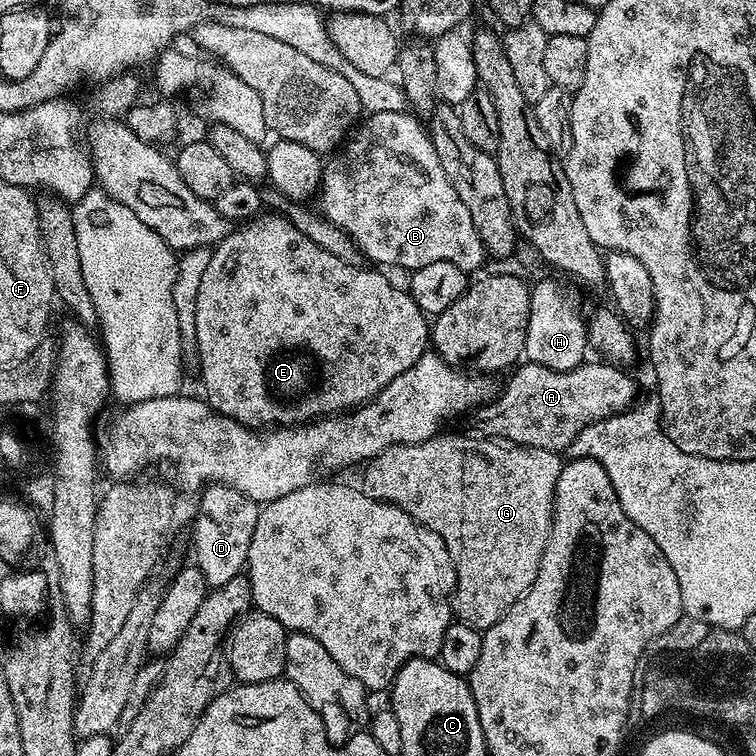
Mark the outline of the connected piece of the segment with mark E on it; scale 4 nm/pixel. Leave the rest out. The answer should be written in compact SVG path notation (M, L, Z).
M265 214L257 215L255 218L249 219L247 222L241 223L239 226L233 227L228 235L211 249L212 257L204 264L204 269L200 272L200 285L196 288L196 305L192 308L192 328L196 331L196 356L200 359L200 380L204 383L203 395L206 401L214 411L220 415L226 415L245 425L250 429L263 429L265 426L293 426L305 425L311 421L317 421L323 417L333 417L337 414L351 413L359 408L360 405L367 404L375 399L388 383L394 381L394 378L401 375L404 371L414 366L416 362L426 353L426 349L430 344L430 320L424 315L419 306L414 302L414 298L408 295L403 287L395 288L386 277L383 276L383 271L377 270L375 267L357 266L354 264L344 264L340 258L336 258L333 254L328 254L326 250L320 249L306 235L300 234L295 226L287 220L283 214L277 216L264 216Z

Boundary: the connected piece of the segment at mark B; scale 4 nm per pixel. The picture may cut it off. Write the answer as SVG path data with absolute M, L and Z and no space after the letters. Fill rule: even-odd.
M407 111L374 112L365 115L351 129L351 138L345 139L332 157L337 156L329 164L327 161L323 165L322 216L333 226L341 228L360 252L373 260L369 260L373 265L389 264L392 268L415 270L430 266L430 262L454 262L454 266L463 272L479 273L486 259L482 238L471 222L469 210L466 210L439 165L429 129L423 125L421 127L415 119L419 120Z

